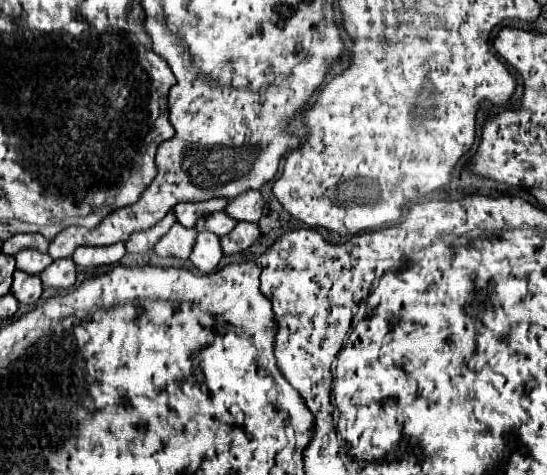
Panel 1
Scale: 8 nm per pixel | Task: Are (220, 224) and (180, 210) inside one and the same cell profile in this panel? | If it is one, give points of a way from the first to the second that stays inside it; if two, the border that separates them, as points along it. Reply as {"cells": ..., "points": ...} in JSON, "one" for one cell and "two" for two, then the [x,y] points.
{"cells":"two","points":[[195,228],[197,221],[201,217],[206,217],[207,215],[212,215],[213,213],[224,211]]}

